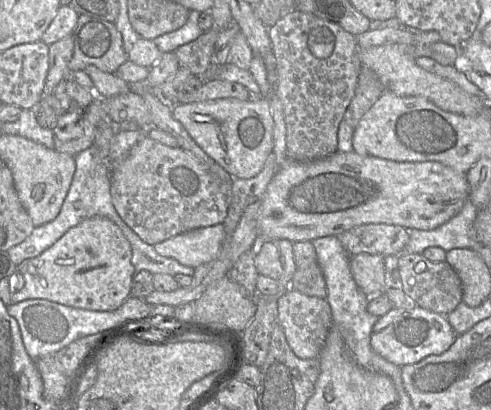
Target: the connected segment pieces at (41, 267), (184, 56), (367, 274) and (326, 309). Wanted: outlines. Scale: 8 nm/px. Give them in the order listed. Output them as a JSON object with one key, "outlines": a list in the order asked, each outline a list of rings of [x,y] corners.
{"outlines":[[[[103,217],[85,219],[67,230],[40,255],[25,259],[17,265],[16,272],[23,276],[24,285],[20,290],[11,294],[11,304],[39,298],[86,310],[114,311],[131,296],[131,283],[136,273],[131,258],[131,245],[114,222]]],[[[214,28],[203,32],[196,40],[177,48],[179,67],[186,67],[192,75],[203,75],[212,65],[212,56],[220,31]]],[[[360,253],[350,256],[350,271],[357,286],[369,298],[384,294],[386,289],[385,256]]],[[[289,289],[277,299],[277,321],[293,353],[300,359],[318,358],[333,327],[332,311],[326,299]]]]}

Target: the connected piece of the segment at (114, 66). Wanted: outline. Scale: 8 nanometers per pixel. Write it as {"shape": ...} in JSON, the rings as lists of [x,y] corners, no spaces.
{"shape":[[[80,15],[72,36],[74,51],[68,71],[83,71],[88,66],[95,66],[105,73],[116,74],[117,69],[128,60],[122,35],[115,23]]]}

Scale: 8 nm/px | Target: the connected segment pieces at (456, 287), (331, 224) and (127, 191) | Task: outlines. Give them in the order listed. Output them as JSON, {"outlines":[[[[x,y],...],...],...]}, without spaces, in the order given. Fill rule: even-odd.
{"outlines":[[[[400,254],[398,270],[402,281],[401,289],[417,306],[447,315],[462,302],[461,280],[447,261],[432,262],[423,254]],[[421,261],[425,263],[426,268],[423,272],[417,273],[414,267]]],[[[336,151],[325,158],[308,162],[296,162],[287,159],[286,162],[279,166],[261,198],[259,215],[257,218],[259,243],[264,241],[276,241],[279,239],[287,239],[293,243],[306,240],[312,241],[316,238],[332,235],[337,236],[352,228],[365,224],[391,224],[406,229],[433,230],[457,215],[463,208],[465,202],[469,199],[469,184],[466,174],[467,173],[456,171],[437,161],[397,162],[374,156],[362,156],[354,151],[347,153]]],[[[148,136],[138,142],[123,160],[111,166],[110,193],[121,219],[152,246],[186,231],[223,224],[227,216],[228,185],[181,147],[169,147]]]]}

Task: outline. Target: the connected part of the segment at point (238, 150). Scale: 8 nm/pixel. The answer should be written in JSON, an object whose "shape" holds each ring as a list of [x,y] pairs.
{"shape":[[[271,95],[256,103],[224,98],[171,106],[173,117],[209,157],[233,178],[250,179],[262,171],[273,152],[274,120],[270,98]]]}

